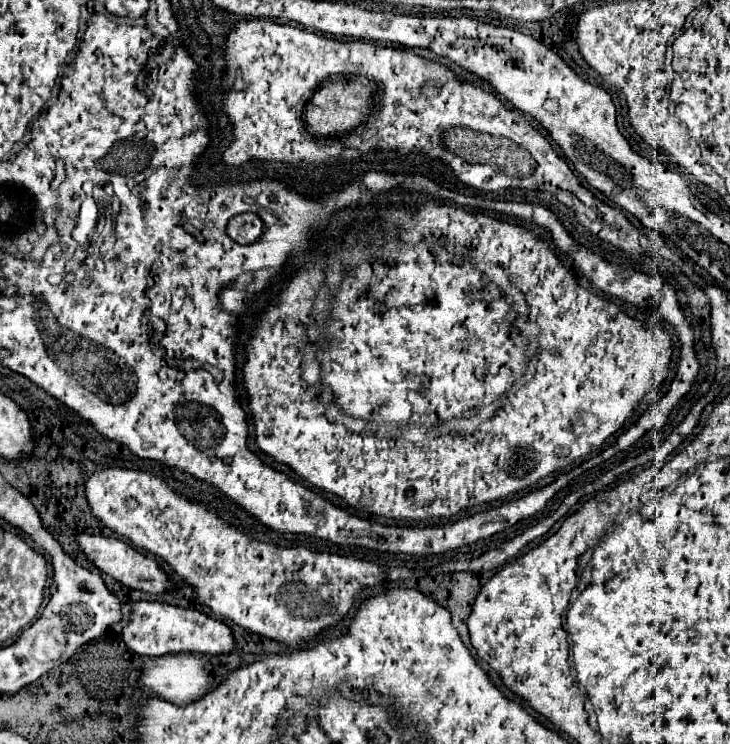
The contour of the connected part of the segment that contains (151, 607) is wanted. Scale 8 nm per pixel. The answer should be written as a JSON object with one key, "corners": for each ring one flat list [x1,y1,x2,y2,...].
{"corners":[[132,602,130,622,122,628,126,646,142,656,162,656,170,652,210,652,222,654,234,648,234,638,224,622,218,622,194,608,180,608,166,602]]}

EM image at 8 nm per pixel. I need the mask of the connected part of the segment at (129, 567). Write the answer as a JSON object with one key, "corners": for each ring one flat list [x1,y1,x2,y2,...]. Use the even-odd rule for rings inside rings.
{"corners":[[76,534,76,542,78,542,80,550,84,552,86,560,90,560,100,572,112,576,114,580,122,582,128,588,144,590,150,594,162,594,162,592,174,588,154,558,140,554,132,546,128,546,124,540,118,540,112,536,102,536,102,534]]}

